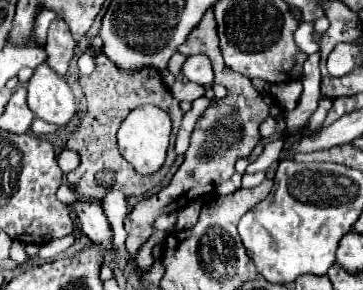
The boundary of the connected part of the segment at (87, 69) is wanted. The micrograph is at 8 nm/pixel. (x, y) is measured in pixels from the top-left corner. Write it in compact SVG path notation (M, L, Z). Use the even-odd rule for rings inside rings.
M86 48L84 54L78 58L78 70L80 70L80 76L88 76L88 74L94 70L92 56L90 56L90 50L88 50L88 48Z

